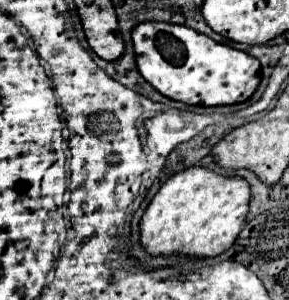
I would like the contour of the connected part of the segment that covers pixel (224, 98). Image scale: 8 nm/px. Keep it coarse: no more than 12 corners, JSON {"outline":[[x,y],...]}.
{"outline":[[145,22],[141,76],[191,106],[245,102],[257,58],[187,26]]}

